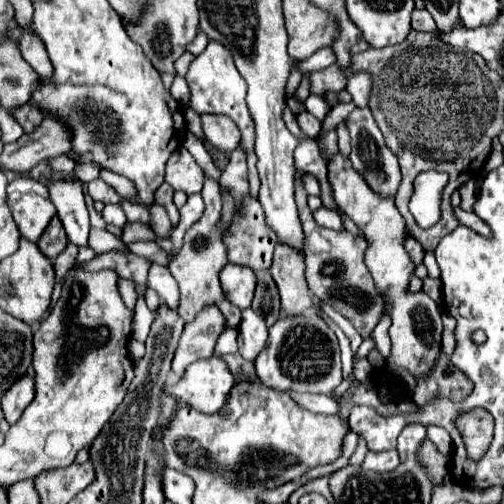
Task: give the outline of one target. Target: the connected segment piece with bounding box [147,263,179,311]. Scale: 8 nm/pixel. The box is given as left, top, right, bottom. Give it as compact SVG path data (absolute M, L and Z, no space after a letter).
M153 263L151 269L149 269L147 283L149 283L149 287L153 287L159 293L159 297L165 303L169 303L173 307L173 311L179 307L179 287L173 281L173 275L169 273L167 267L161 267L161 265Z

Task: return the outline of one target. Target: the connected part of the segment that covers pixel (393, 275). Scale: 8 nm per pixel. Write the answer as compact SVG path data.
M335 155L335 157L329 161L329 181L331 181L331 185L333 185L333 195L335 195L337 205L345 211L345 215L347 215L351 221L355 221L355 223L363 229L365 239L369 241L369 249L367 249L367 255L365 255L365 263L367 263L369 271L373 273L375 285L377 285L379 289L385 291L387 305L391 305L391 321L393 321L393 323L391 323L391 327L389 327L389 335L391 335L391 345L393 345L393 347L391 347L391 357L389 357L389 361L387 361L387 365L389 365L389 367L403 367L403 369L407 369L415 379L427 377L427 375L433 371L433 367L435 367L435 363L437 363L437 359L439 359L439 355L441 355L443 321L441 321L441 309L439 309L439 305L437 305L427 293L423 293L423 291L421 291L421 293L415 293L415 295L407 293L409 277L413 275L415 265L411 263L407 251L403 249L403 241L405 241L405 237L407 237L407 235L403 235L403 231L405 231L405 221L403 221L403 217L399 215L399 211L397 211L397 207L395 207L395 203L393 203L391 199L383 199L383 197L375 195L375 193L367 187L365 179L351 167L351 161L349 161L349 159L343 159L341 155Z

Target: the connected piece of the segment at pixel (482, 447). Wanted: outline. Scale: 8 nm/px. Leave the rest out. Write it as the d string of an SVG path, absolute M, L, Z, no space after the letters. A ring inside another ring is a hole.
M473 409L457 419L457 429L461 431L465 447L475 461L489 449L493 441L493 427L493 415L485 409Z

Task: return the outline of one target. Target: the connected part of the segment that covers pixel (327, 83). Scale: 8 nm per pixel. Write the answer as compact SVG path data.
M331 65L323 71L311 73L311 93L317 93L317 95L323 95L327 91L337 93L345 87L345 83L347 83L347 79L343 79L343 73L335 65Z

